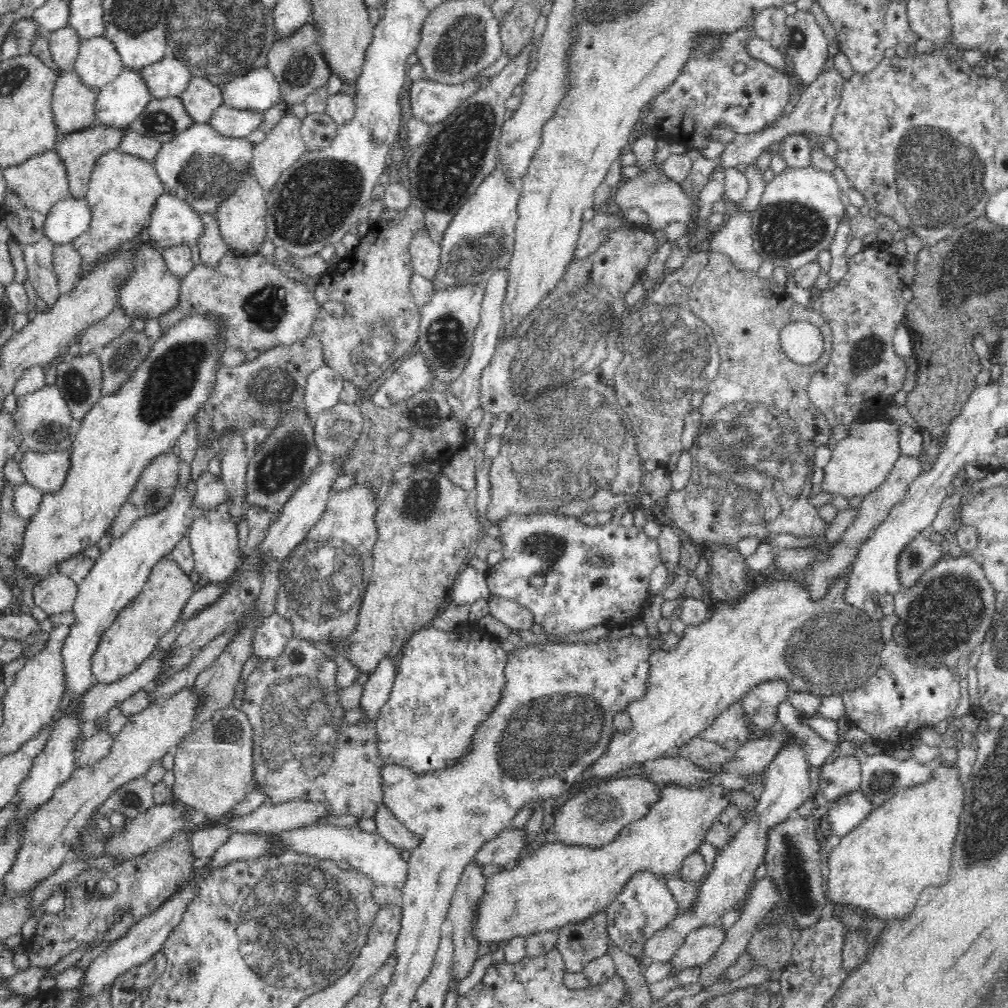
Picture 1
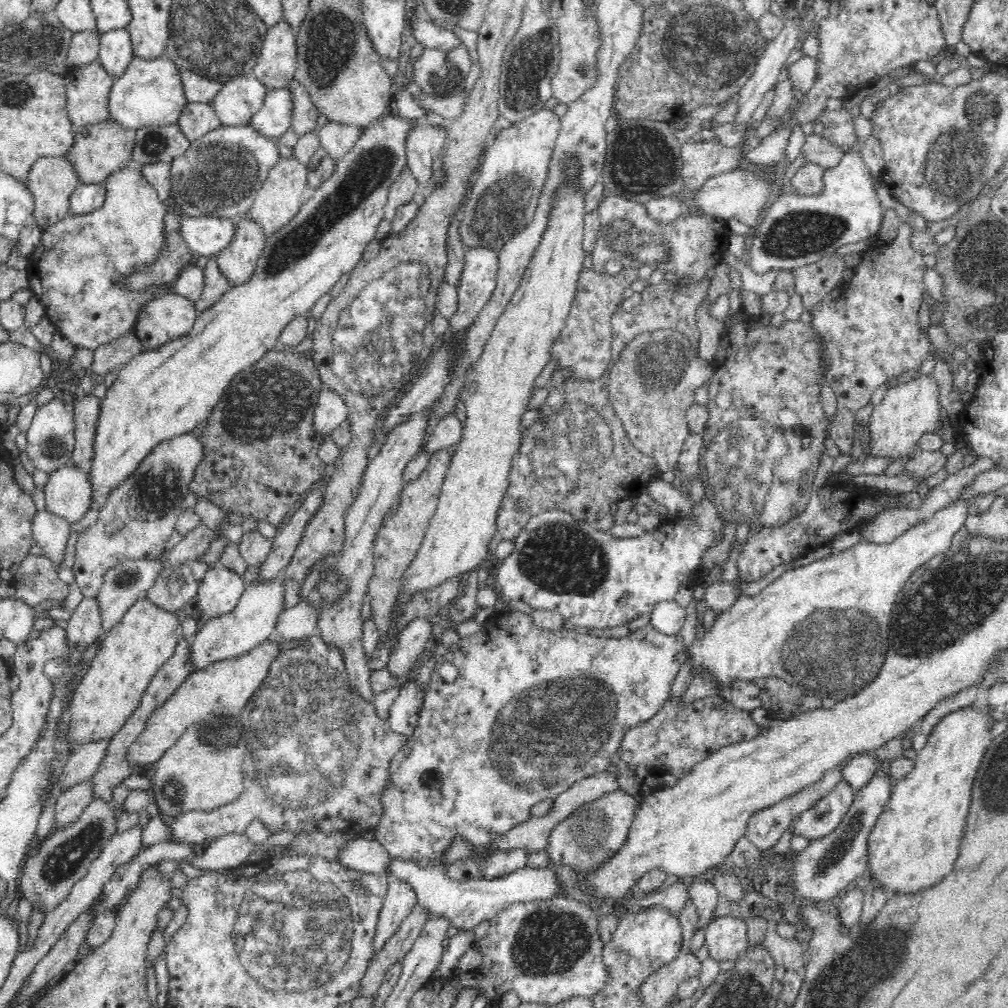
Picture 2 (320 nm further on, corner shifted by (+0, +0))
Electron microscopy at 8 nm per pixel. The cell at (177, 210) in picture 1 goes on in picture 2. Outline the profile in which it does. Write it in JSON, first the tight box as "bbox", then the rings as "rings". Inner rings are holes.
{"bbox":[179,214,234,256],"rings":[[[182,214],[179,233],[195,256],[217,255],[232,240],[234,220],[222,219],[203,214],[190,217]]]}

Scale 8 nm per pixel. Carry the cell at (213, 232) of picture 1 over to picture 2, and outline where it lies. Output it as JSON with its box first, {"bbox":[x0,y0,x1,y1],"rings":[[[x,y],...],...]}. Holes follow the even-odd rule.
{"bbox":[194,255,231,312],"rings":[[[217,255],[209,256],[209,260],[204,266],[203,275],[202,292],[194,302],[197,312],[202,312],[212,306],[231,287],[226,275],[222,274],[218,267]]]}

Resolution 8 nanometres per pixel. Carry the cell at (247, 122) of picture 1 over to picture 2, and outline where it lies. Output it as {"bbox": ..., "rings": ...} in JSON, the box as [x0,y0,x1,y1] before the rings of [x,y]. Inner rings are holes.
{"bbox":[249,89,292,140],"rings":[[[272,89],[261,110],[250,118],[249,126],[258,134],[272,140],[280,139],[291,128],[292,102],[288,90]]]}

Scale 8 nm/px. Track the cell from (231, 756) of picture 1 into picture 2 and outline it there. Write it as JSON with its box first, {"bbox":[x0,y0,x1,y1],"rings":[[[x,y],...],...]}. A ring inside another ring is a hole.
{"bbox":[151,714,248,819],"rings":[[[233,714],[213,715],[200,724],[191,725],[186,732],[164,753],[151,769],[153,787],[151,794],[153,802],[159,808],[163,818],[170,819],[179,812],[193,810],[212,810],[220,805],[234,800],[243,791],[243,762],[248,752],[248,745],[244,742],[246,737],[245,726]]]}

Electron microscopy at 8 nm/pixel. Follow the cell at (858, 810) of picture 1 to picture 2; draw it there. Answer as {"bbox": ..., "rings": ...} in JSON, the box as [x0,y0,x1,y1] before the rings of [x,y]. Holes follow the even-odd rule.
{"bbox":[792,781,855,840],"rings":[[[840,781],[834,790],[820,798],[810,810],[792,820],[793,834],[800,834],[810,840],[825,837],[838,826],[854,797],[855,790],[847,782]]]}

